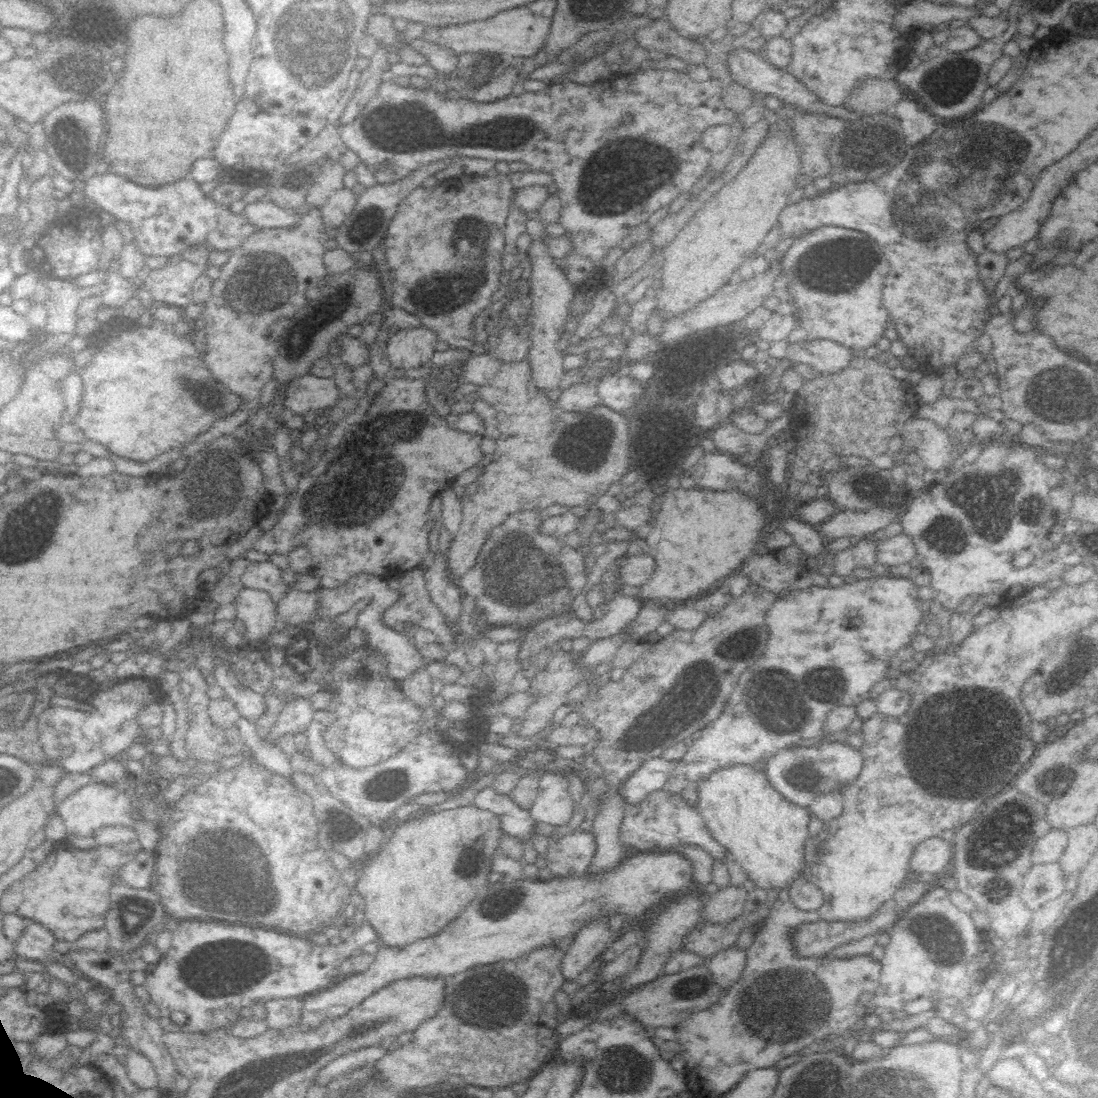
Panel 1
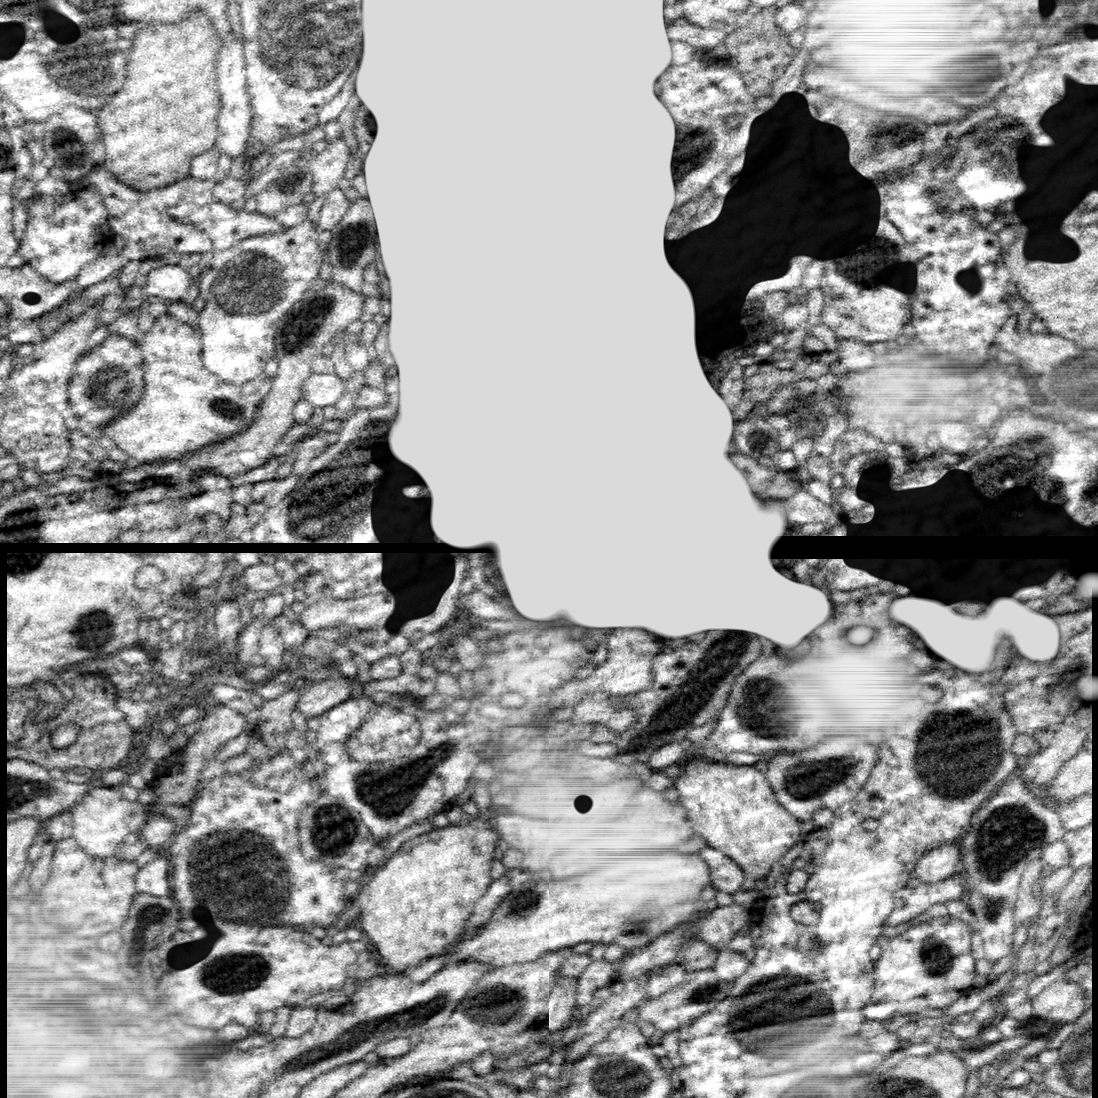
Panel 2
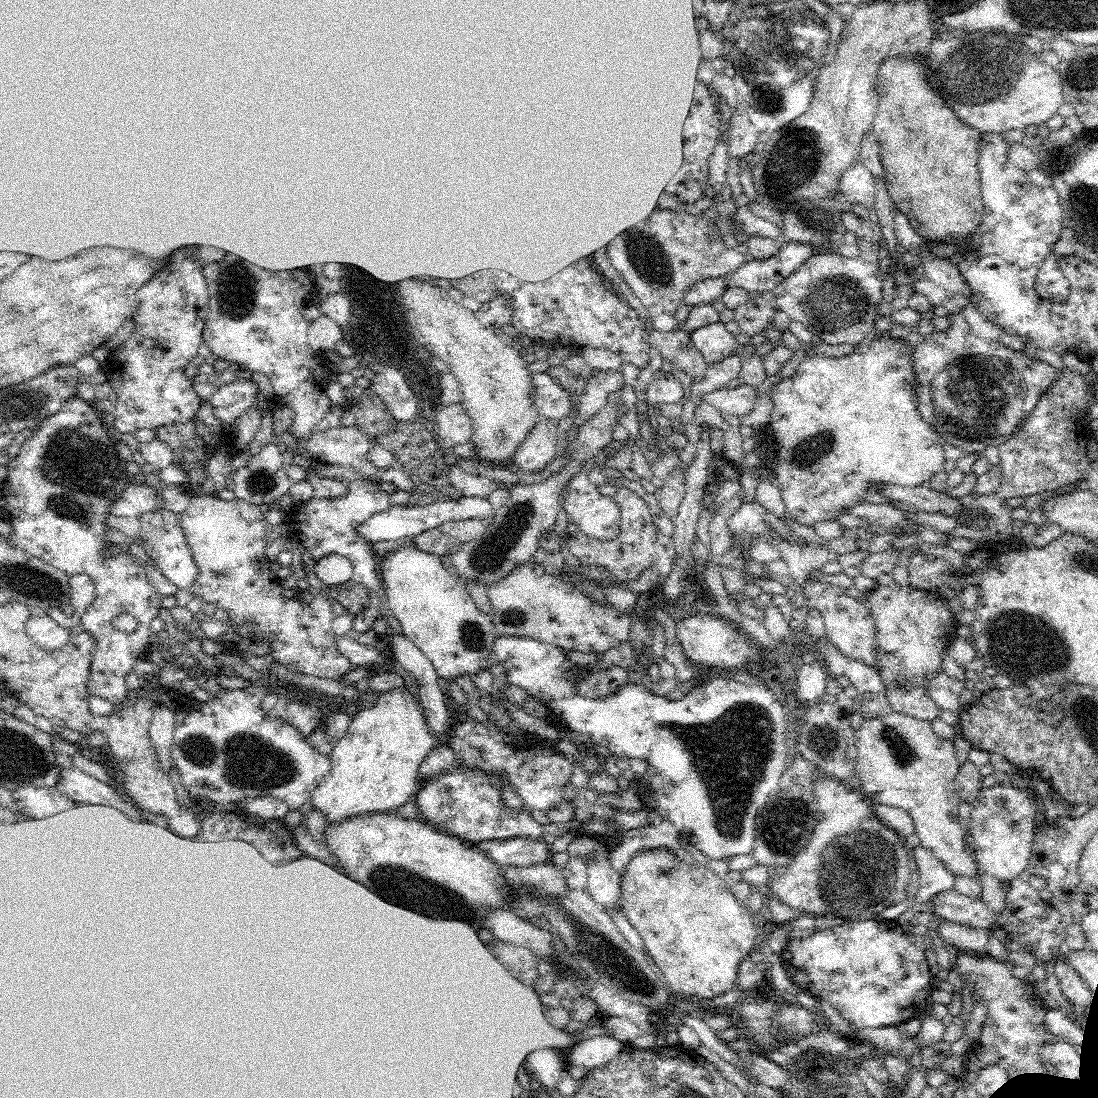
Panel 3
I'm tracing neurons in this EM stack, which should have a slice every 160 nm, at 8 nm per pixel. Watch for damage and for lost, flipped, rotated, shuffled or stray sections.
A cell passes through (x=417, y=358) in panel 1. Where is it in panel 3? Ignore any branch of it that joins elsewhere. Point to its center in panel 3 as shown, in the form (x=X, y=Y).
(x=716, y=342)

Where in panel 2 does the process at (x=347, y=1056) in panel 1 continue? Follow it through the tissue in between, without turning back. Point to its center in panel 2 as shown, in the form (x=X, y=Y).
(x=319, y=1089)

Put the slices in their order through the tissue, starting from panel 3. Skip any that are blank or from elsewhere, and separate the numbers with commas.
3, 2, 1

